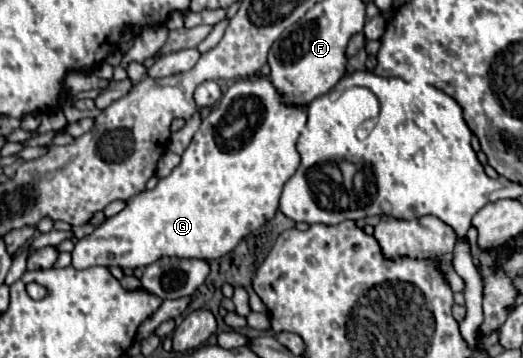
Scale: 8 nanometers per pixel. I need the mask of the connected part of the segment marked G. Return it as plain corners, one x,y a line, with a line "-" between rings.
247,76
237,80
219,100
219,104
203,118
201,128
181,156
181,164
173,168
167,178
161,178
153,190
143,190
141,194
129,198
125,210
113,218
107,218
91,236
75,244
75,250
71,252
73,268
143,268
161,256
213,260
229,254
245,236
259,230
275,216
283,184
299,168
295,144
297,132
303,130
305,122
307,106
287,106
279,98
275,86
271,86
269,76

